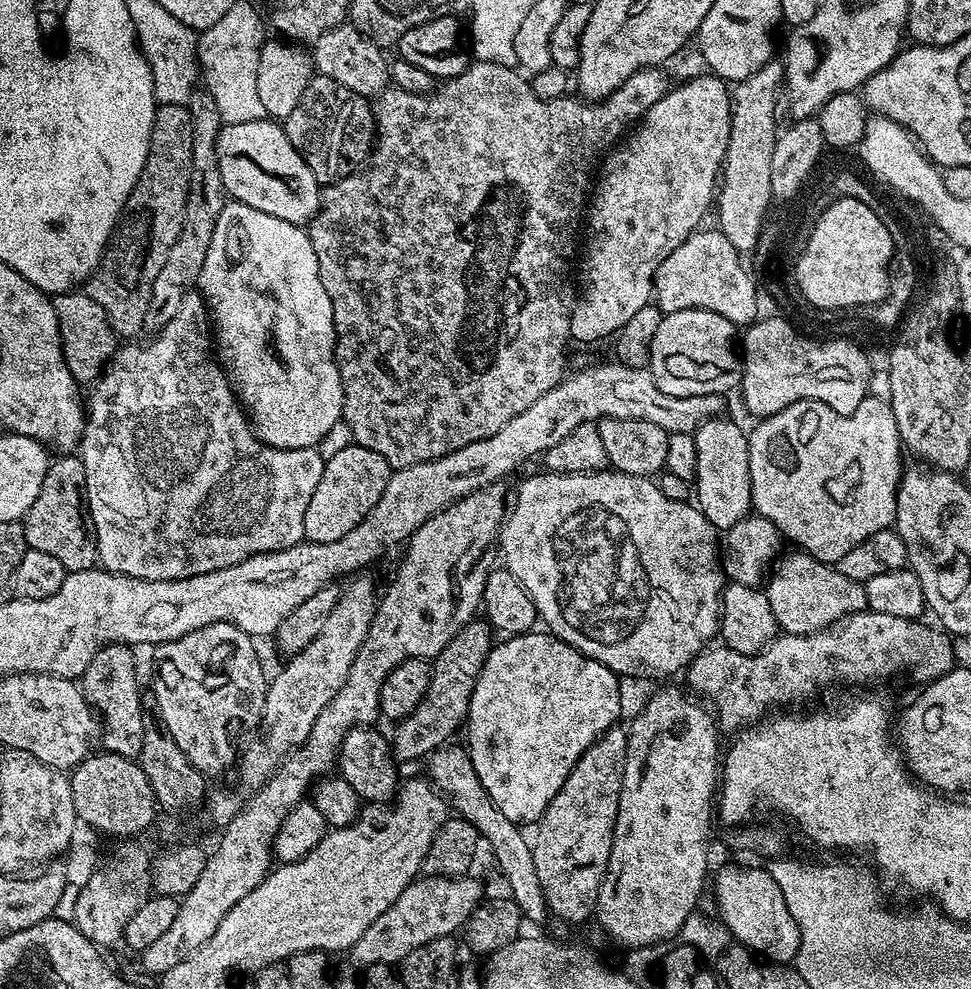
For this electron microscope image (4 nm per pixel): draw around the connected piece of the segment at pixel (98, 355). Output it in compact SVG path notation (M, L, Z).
M84 290L55 293L51 302L58 318L60 345L70 374L81 386L95 384L118 351L118 337L106 318L106 310L102 310L102 306L98 306L98 302L94 302L94 298L90 298Z

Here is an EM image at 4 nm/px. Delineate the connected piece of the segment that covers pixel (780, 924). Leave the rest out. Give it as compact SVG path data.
M736 864L722 869L716 876L716 904L720 907L718 918L728 928L733 941L743 944L757 957L774 964L788 966L795 961L800 949L798 922L794 922L794 914L790 914L790 906L786 906L786 898L782 898L782 890L778 890L778 882L772 877L771 871L739 868Z

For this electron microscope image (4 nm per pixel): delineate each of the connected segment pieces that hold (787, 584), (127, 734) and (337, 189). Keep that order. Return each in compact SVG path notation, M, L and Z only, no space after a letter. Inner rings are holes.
M803 550L793 553L793 556L785 555L771 569L766 580L770 610L774 610L776 623L785 633L817 632L828 628L836 620L842 620L845 616L868 608L866 590L861 581L846 578L846 574L842 574L839 567L815 560Z
M107 644L100 648L90 666L78 677L78 683L86 702L98 713L102 727L98 732L98 744L105 752L136 758L142 750L142 738L146 721L140 705L140 680L136 677L136 656L126 644Z
M476 60L469 63L468 69L460 76L445 79L441 83L444 84L441 88L439 85L427 94L410 94L401 88L389 86L375 97L376 139L372 155L368 157L359 172L352 172L346 178L336 181L335 184L323 185L320 193L320 211L316 213L315 218L306 228L310 242L314 246L314 254L318 254L318 274L322 278L322 286L326 286L326 294L330 294L330 306L334 306L336 365L338 366L338 374L342 378L342 398L344 399L342 419L350 426L355 443L366 446L366 450L374 450L374 454L382 454L382 458L386 458L386 462L393 470L414 466L418 462L430 462L434 458L442 458L454 450L462 450L462 446L470 446L470 442L478 442L482 438L490 438L490 434L498 434L498 430L502 430L502 426L506 426L506 422L510 422L510 418L518 418L518 414L522 414L522 410L526 410L526 406L538 402L538 398L542 398L542 394L546 394L546 390L550 390L564 379L566 375L564 351L567 350L568 344L570 345L572 340L570 314L572 313L572 305L576 303L577 298L574 288L572 292L572 259L575 256L577 259L578 256L578 237L582 232L582 217L585 215L586 201L590 196L590 181L609 149L644 117L646 110L650 110L650 106L654 106L654 102L658 102L658 98L662 98L668 93L670 81L660 72L663 71L659 67L638 70L630 78L626 78L626 82L622 82L622 86L618 86L618 90L614 90L614 94L610 94L605 100L589 102L572 94L557 100L543 100L538 98L538 94L534 94L531 83L515 67L507 68L494 62Z

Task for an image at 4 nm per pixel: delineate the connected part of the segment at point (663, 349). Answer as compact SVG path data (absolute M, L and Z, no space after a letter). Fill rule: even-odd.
M710 310L669 312L654 330L648 368L662 394L728 394L731 388L739 389L742 356L738 351L737 325Z

